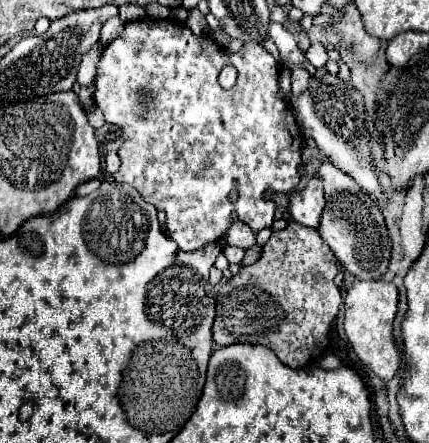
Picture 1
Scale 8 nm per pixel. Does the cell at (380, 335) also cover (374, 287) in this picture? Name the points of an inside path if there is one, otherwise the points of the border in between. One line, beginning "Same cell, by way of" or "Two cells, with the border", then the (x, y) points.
Same cell, by way of (371, 319)

